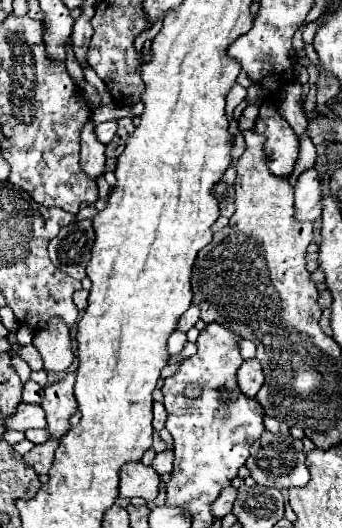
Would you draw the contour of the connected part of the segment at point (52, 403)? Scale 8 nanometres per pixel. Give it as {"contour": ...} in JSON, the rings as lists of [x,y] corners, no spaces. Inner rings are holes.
{"contour":[[[75,372],[67,373],[61,382],[45,388],[45,400],[41,402],[41,408],[45,410],[51,440],[59,440],[63,434],[69,432],[69,418],[77,410],[77,402],[73,396],[75,379]]]}

